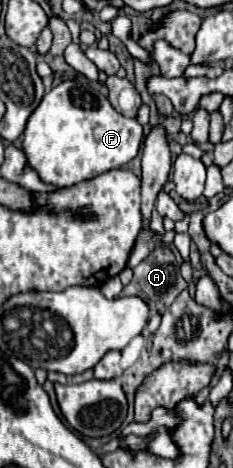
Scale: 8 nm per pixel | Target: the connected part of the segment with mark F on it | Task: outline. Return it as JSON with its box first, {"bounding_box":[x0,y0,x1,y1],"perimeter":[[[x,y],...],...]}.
{"bounding_box":[22,80,144,188],"perimeter":[[[72,80],[60,82],[44,94],[40,106],[28,118],[22,150],[42,182],[62,188],[122,168],[138,154],[142,140],[144,128],[136,118],[122,116],[104,94]]]}

